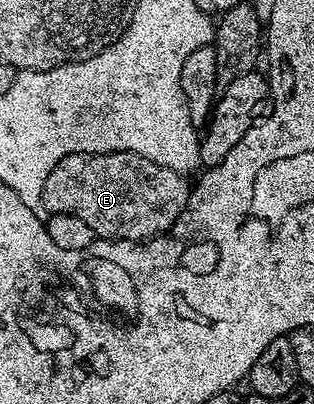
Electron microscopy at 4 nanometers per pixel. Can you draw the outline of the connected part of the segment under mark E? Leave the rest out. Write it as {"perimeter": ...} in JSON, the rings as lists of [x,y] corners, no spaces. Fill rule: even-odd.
{"perimeter":[[[79,152],[62,158],[62,162],[50,170],[40,195],[40,204],[45,208],[45,213],[70,214],[74,218],[82,218],[82,222],[90,226],[93,237],[143,242],[154,236],[163,236],[171,230],[188,205],[190,184],[184,180],[187,179],[181,173],[133,152]]]}

